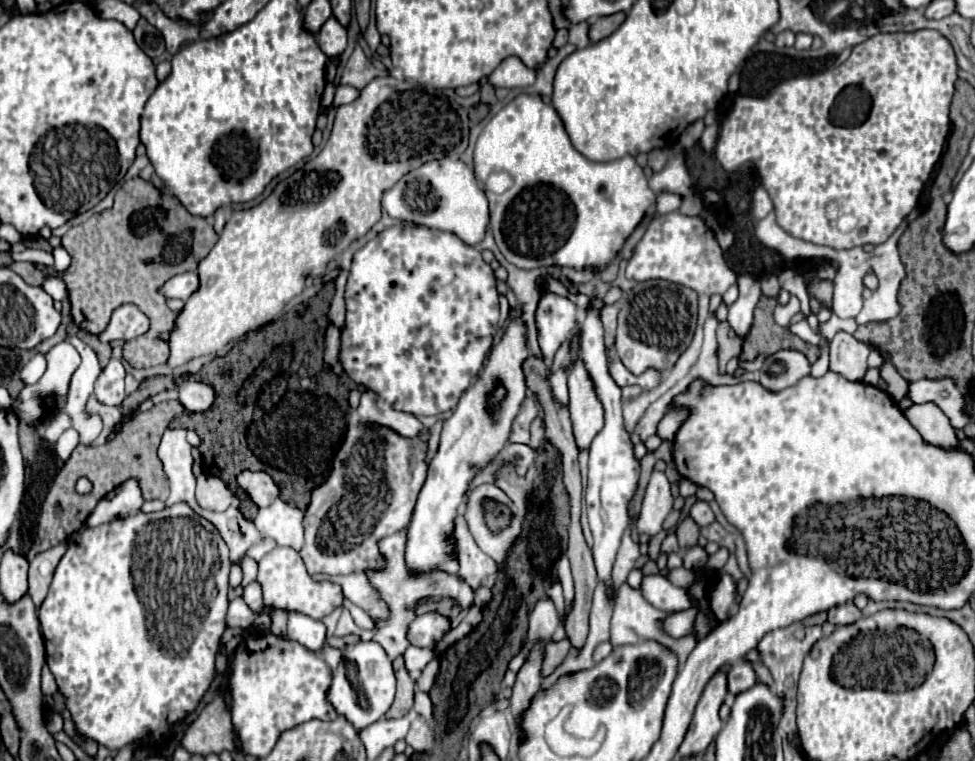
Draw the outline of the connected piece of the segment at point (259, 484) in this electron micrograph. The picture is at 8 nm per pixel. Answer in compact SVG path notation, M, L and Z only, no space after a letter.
M243 470L237 476L237 482L253 498L253 502L259 508L269 506L269 502L273 502L273 498L279 498L279 494L281 494L281 488L277 486L277 482L267 472Z

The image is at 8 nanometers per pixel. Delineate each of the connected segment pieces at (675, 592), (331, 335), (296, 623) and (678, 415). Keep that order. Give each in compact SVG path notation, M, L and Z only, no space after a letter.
M661 574L643 576L641 594L649 604L653 604L655 608L659 608L659 610L663 610L667 614L677 612L677 610L685 610L685 608L691 606L691 598L689 598L687 590L673 586Z
M329 326L327 336L325 336L325 362L329 366L335 366L339 362L339 352L341 352L341 332L335 326Z
M289 612L287 620L287 636L307 650L319 654L325 646L325 624L319 620L313 620L305 614Z
M677 410L677 412L669 412L667 416L661 418L661 422L657 424L657 436L665 442L671 442L671 438L675 436L677 428L681 426L681 422L685 420L687 412L685 410Z

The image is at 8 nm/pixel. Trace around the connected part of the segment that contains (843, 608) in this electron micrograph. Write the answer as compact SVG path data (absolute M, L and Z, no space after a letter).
M845 602L841 606L833 606L827 614L829 614L827 620L831 624L835 624L835 626L839 626L839 624L853 624L853 622L857 622L863 616L861 610L853 602Z

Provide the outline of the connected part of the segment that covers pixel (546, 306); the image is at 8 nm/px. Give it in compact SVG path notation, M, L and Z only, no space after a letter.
M543 292L537 304L537 342L543 352L543 358L551 364L559 346L569 338L575 328L577 306L563 296L553 292Z

